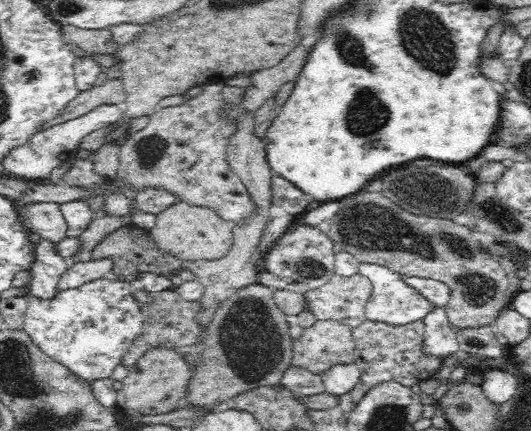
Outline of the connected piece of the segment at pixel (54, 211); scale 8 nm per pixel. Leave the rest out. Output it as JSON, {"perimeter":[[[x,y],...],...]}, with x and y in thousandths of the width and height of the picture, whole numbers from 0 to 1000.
{"perimeter":[[[68,469],[36,476],[32,490],[40,499],[40,517],[53,538],[102,564],[128,550],[128,522],[109,471]]]}

